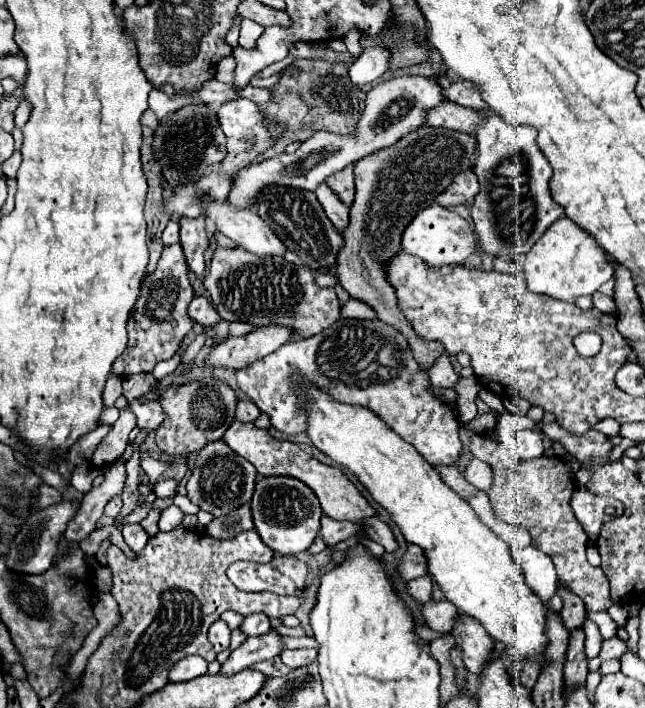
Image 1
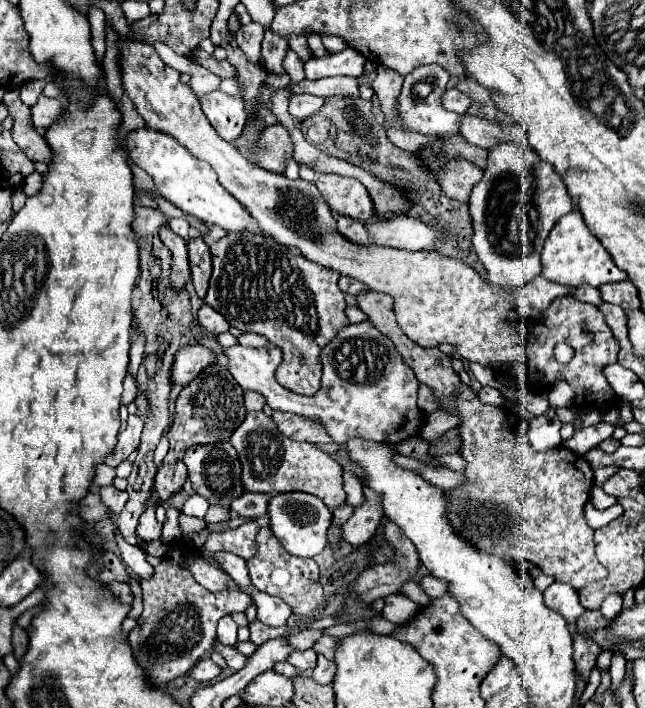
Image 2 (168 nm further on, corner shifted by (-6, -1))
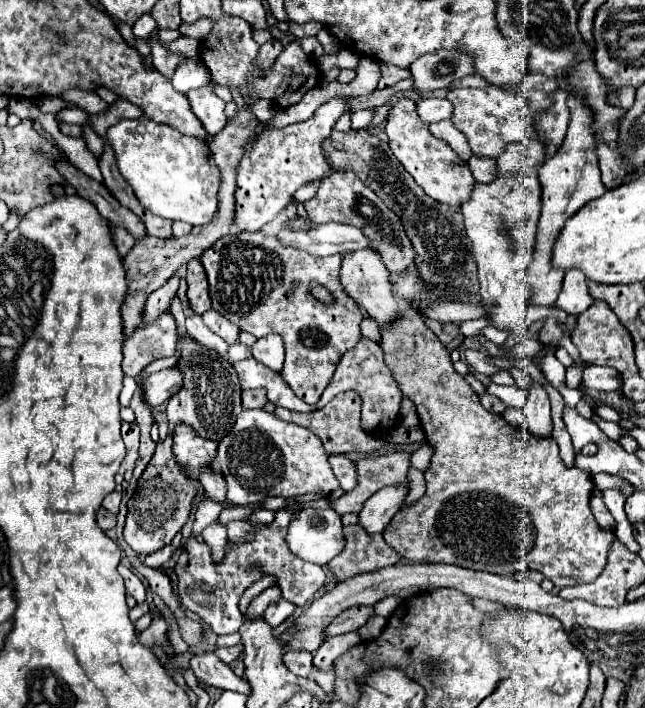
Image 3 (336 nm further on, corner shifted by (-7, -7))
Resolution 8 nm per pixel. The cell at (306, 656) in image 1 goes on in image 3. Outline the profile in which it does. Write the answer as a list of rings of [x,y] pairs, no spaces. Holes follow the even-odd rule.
[[[289,650],[289,652],[283,654],[283,664],[293,674],[303,676],[303,678],[307,678],[311,674],[311,670],[313,670],[313,662],[311,660],[313,660],[313,654],[309,654],[309,652],[293,652],[293,650]]]

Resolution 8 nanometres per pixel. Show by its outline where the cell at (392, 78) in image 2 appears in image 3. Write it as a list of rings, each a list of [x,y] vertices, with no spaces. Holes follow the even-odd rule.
[[[401,98],[389,110],[385,132],[389,136],[389,146],[395,158],[405,166],[405,170],[415,178],[415,182],[425,190],[427,196],[451,206],[459,206],[463,200],[471,196],[475,178],[471,176],[469,166],[445,142],[431,136],[429,124],[417,116],[413,100]]]

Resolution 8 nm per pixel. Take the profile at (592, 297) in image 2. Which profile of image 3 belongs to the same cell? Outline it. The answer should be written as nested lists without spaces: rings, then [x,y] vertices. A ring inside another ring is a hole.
[[[567,270],[561,294],[557,298],[557,308],[565,310],[567,314],[581,314],[591,306],[593,298],[587,290],[587,278],[579,270]]]

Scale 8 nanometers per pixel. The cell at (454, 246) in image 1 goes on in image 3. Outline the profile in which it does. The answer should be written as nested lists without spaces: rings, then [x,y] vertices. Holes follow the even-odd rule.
[[[335,222],[313,226],[311,230],[303,230],[303,232],[295,232],[293,228],[285,226],[277,234],[277,238],[281,246],[291,246],[317,258],[347,254],[351,250],[367,248],[369,244],[369,238],[359,228],[347,224],[335,224]]]

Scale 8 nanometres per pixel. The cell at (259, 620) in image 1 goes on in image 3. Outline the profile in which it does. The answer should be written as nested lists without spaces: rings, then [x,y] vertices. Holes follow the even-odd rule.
[[[281,598],[281,600],[277,600],[277,602],[273,602],[273,604],[267,606],[263,618],[267,618],[267,622],[275,628],[275,626],[279,626],[281,622],[285,622],[285,620],[293,614],[293,610],[295,610],[295,606],[293,606],[291,602],[287,602],[287,600]]]

